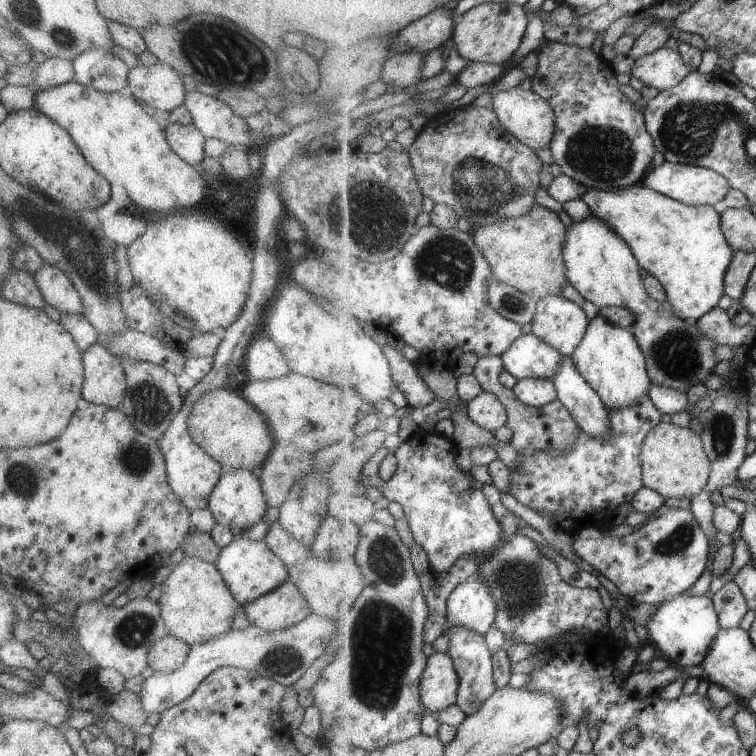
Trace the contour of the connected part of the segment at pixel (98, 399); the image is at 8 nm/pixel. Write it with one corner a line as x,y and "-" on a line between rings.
94,343
82,353
82,366
84,369
84,380
80,387
80,398
89,404
120,409
123,401
122,395
126,386
119,357
111,354
103,346

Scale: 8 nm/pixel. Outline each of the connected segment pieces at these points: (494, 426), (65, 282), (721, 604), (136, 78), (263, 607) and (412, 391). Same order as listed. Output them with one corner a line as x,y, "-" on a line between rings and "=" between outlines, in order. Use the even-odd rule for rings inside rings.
483,391
466,406
468,415
480,427
489,430
491,436
508,423
508,408
492,392
=
41,264
41,268
32,275
35,286
44,303
59,313
81,315
81,300
67,276
51,264
=
733,580
725,583
712,597
716,605
717,614
723,629
731,629
741,626
741,620
749,612
747,600
737,582
=
155,63
149,66
137,64
128,70
128,95
135,101
156,109
170,112
183,105
184,82
168,64
=
290,581
244,605
249,625
259,626
268,632
289,628
310,614
301,592
=
381,342
383,354
387,356
393,372
393,382
395,387
407,400
407,405
412,408
423,408
435,400
436,394
425,382
425,379
419,376
417,368
405,356
397,351
396,347

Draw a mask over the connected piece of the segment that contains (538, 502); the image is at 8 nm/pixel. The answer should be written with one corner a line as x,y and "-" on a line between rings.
647,395
638,405
630,409
610,411
610,436
597,438
583,429
576,432
576,443
570,449
562,449
557,453
541,451
534,455
520,453
520,468
512,472
511,494
523,505
544,514
548,522
555,528
567,533
578,533
585,526
593,526
600,530
613,525
613,515
623,502
631,503
635,495
644,487
644,468
642,452
647,435
659,424
663,413
651,402

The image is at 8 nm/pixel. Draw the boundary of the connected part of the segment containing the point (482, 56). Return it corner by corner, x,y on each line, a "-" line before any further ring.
510,2
483,3
473,7
461,17
454,30
452,44
456,45
460,56
471,63
495,63
508,66
511,64
513,54
517,52
517,48
525,38
527,24
529,18
523,5

